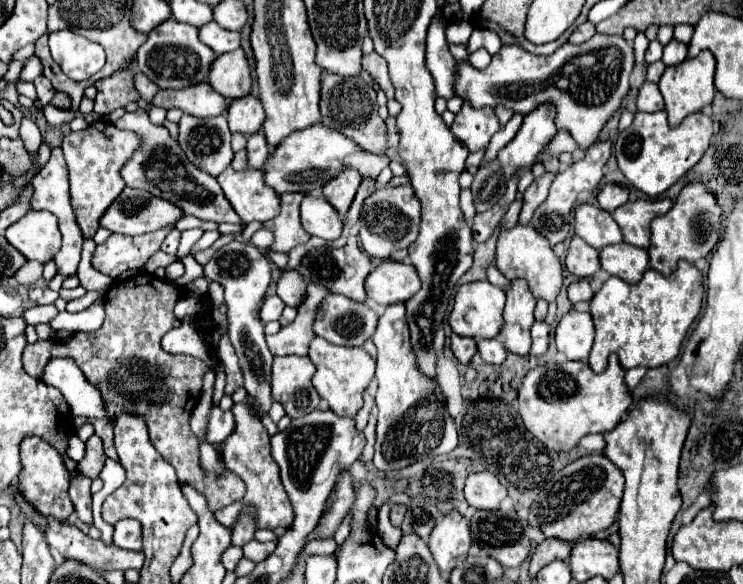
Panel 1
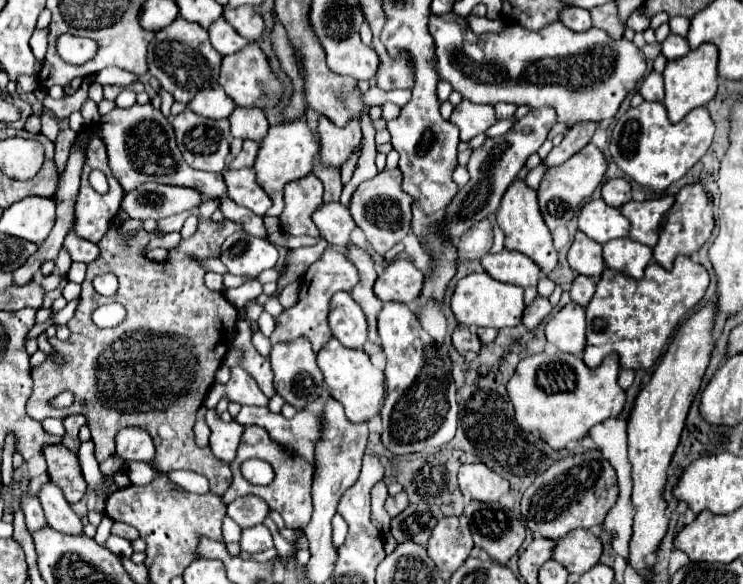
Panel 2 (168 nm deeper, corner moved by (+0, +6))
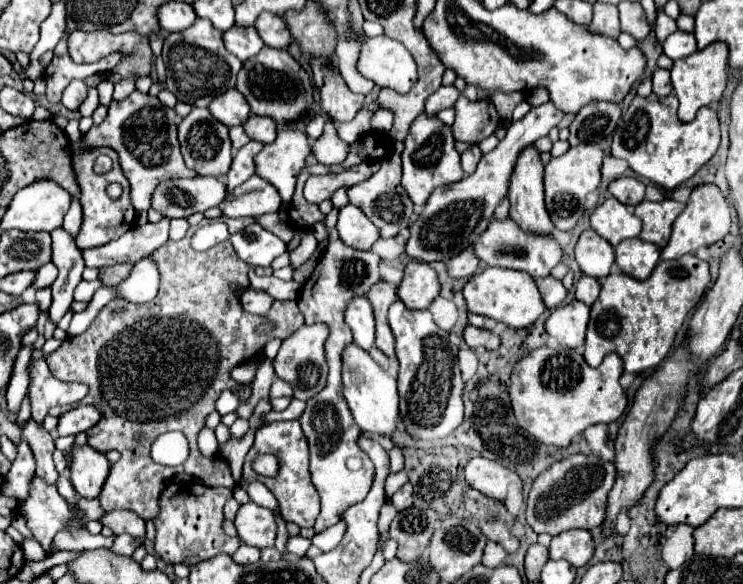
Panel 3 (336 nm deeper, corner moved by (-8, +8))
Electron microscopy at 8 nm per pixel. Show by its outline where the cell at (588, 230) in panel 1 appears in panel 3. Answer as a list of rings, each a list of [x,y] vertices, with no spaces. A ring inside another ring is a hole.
[[[607,198],[593,210],[591,228],[611,246],[617,246],[621,240],[639,236],[641,220],[625,204],[615,198]]]

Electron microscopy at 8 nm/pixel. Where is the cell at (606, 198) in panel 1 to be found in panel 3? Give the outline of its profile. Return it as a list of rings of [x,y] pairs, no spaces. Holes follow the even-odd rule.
[[[617,178],[609,184],[609,194],[615,196],[625,206],[637,206],[645,196],[645,184],[637,178]]]

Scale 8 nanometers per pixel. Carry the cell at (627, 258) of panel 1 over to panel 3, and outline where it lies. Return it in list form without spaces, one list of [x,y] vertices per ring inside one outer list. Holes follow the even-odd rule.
[[[639,238],[623,240],[619,246],[615,246],[615,254],[619,268],[637,280],[647,280],[661,258],[661,250],[655,244]]]

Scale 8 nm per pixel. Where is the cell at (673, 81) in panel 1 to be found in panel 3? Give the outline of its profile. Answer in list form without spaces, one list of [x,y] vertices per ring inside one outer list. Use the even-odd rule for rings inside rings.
[[[713,42],[707,48],[697,50],[683,60],[677,60],[671,68],[671,82],[673,92],[679,98],[679,120],[691,122],[699,108],[719,102],[723,96],[723,90],[727,86],[727,44]]]

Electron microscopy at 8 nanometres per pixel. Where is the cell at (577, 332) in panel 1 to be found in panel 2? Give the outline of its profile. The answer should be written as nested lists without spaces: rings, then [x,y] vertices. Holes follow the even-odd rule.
[[[575,302],[559,308],[545,326],[547,340],[555,344],[561,352],[581,356],[587,342],[587,326],[585,326],[585,308]]]

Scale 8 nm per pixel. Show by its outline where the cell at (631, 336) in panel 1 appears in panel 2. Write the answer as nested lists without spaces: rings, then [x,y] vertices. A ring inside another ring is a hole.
[[[677,256],[671,270],[663,270],[659,264],[651,262],[641,280],[607,268],[601,274],[595,296],[587,304],[587,348],[583,362],[589,368],[597,368],[607,354],[617,352],[621,368],[653,368],[669,346],[675,330],[701,302],[707,286],[707,270],[689,256]]]

